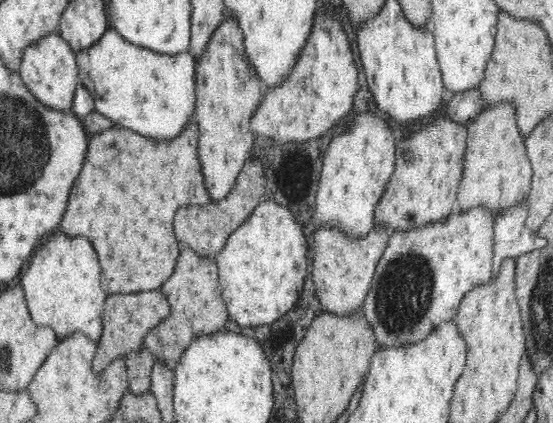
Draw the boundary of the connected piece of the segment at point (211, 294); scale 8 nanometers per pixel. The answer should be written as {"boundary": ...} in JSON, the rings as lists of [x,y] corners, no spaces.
{"boundary":[[[185,251],[177,259],[177,271],[161,289],[170,305],[169,315],[147,333],[144,345],[156,359],[174,370],[189,343],[197,335],[221,331],[229,315],[220,292],[218,267],[213,258],[197,257],[193,251]]]}

